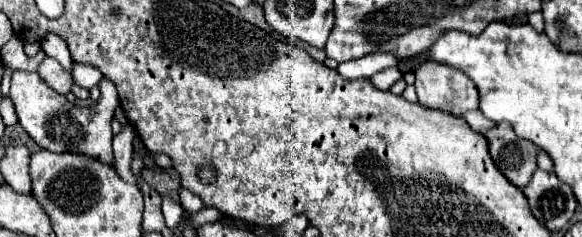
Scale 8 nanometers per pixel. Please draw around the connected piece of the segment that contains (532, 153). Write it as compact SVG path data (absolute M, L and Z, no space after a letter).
M496 124L496 128L486 132L486 138L490 156L502 174L518 188L524 188L530 182L530 176L538 170L538 148L528 140L518 138L508 124Z

